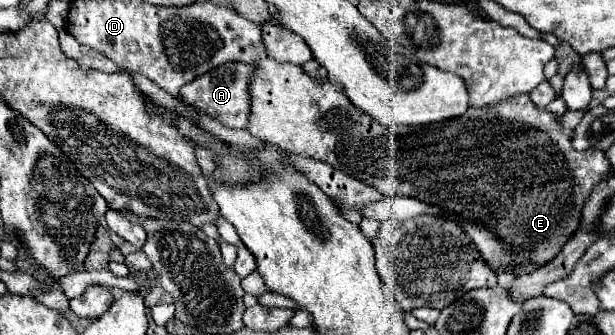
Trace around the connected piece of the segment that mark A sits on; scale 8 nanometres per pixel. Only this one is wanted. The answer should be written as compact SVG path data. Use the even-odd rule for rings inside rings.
M224 64L214 68L212 72L202 74L200 78L188 82L180 88L180 98L186 104L196 106L198 110L210 114L212 118L220 120L228 128L246 128L248 124L248 80L250 80L252 64Z

